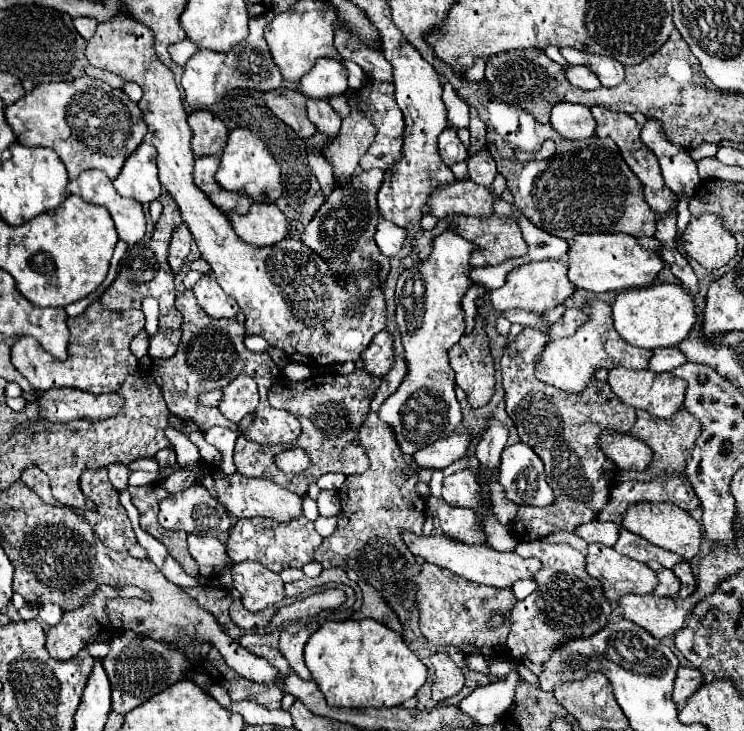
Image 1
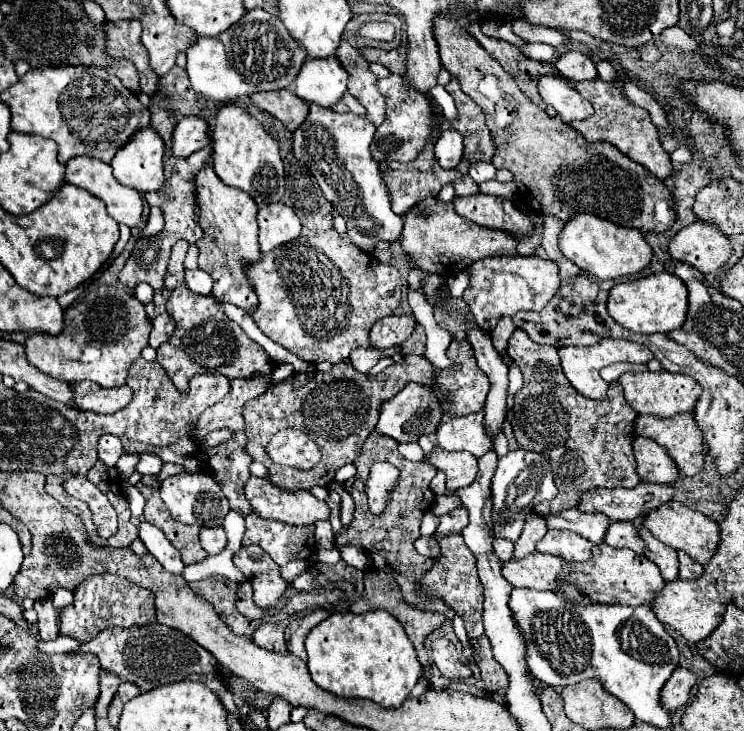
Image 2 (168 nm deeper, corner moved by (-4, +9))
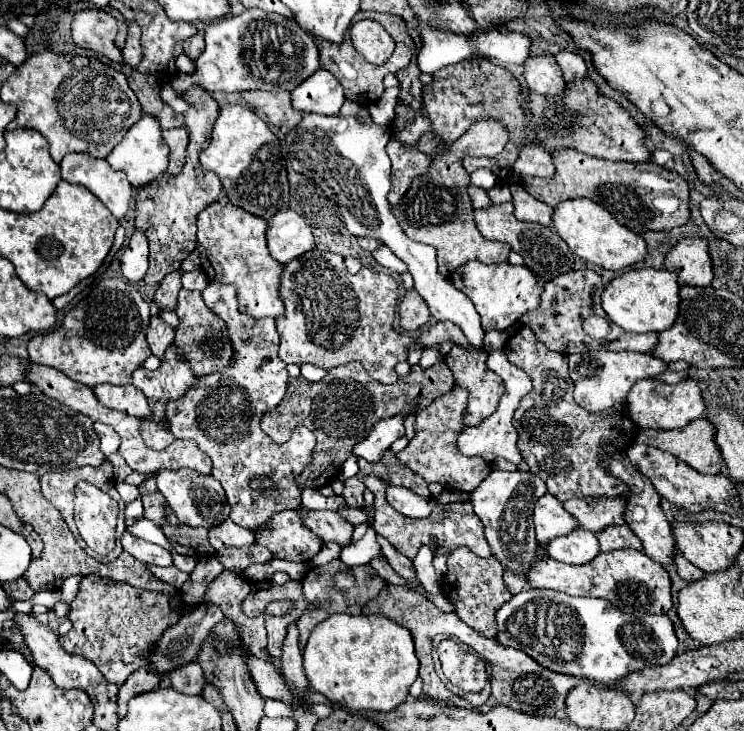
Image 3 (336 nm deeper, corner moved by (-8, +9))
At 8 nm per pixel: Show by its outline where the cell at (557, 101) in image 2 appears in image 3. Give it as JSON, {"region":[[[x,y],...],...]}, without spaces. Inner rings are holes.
{"region":[[[534,55],[524,65],[524,79],[528,89],[542,97],[562,97],[566,81],[552,55]]]}

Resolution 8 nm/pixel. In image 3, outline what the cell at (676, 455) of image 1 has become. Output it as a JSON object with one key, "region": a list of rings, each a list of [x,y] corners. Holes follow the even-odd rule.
{"region":[[[698,417],[696,421],[688,423],[688,427],[684,429],[674,429],[674,431],[660,431],[660,429],[640,429],[636,443],[644,443],[644,445],[654,445],[658,449],[670,451],[674,453],[674,457],[678,457],[680,461],[684,461],[686,465],[690,465],[692,469],[700,471],[700,473],[708,473],[708,475],[716,475],[720,473],[720,469],[724,467],[724,459],[720,455],[720,449],[714,443],[714,425],[704,419]]]}

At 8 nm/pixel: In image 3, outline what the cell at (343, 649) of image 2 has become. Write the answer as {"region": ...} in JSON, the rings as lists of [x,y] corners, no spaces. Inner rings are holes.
{"region":[[[336,613],[322,621],[310,635],[304,649],[304,671],[312,689],[326,695],[330,701],[348,705],[350,709],[392,711],[408,697],[410,685],[418,677],[418,657],[414,653],[414,641],[408,629],[394,623],[384,615],[344,615]]]}

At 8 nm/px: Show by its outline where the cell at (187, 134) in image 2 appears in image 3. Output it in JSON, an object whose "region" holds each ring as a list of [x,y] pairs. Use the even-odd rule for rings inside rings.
{"region":[[[180,127],[180,129],[168,129],[162,131],[162,137],[166,141],[166,145],[170,147],[170,165],[168,165],[168,173],[176,175],[180,173],[180,169],[184,167],[184,159],[186,159],[186,147],[190,141],[188,129]]]}

